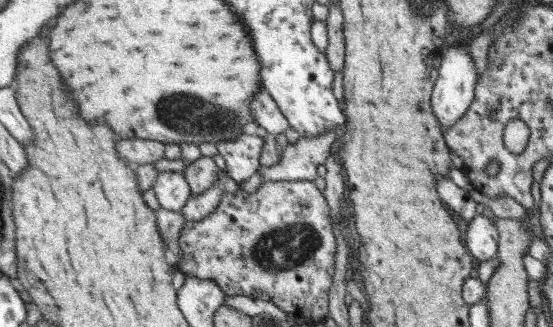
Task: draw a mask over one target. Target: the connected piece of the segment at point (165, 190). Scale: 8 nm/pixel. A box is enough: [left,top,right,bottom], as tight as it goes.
[152,171,193,213]

